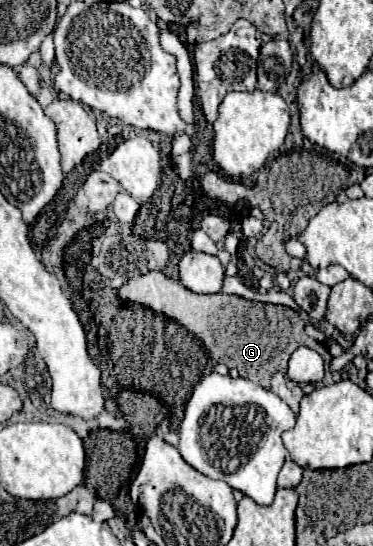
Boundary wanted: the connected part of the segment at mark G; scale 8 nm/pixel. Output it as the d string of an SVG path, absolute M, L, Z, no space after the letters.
M148 272L140 278L128 280L118 290L118 298L142 304L158 314L164 314L166 318L176 320L188 332L196 334L202 340L214 362L226 364L228 369L236 369L242 378L252 380L262 388L270 388L270 378L274 372L286 375L289 358L300 346L308 346L320 352L320 356L324 359L325 376L318 382L319 387L334 384L329 370L332 356L328 348L304 332L305 321L302 316L288 307L252 302L222 292L194 294L180 282L166 278L162 272Z

